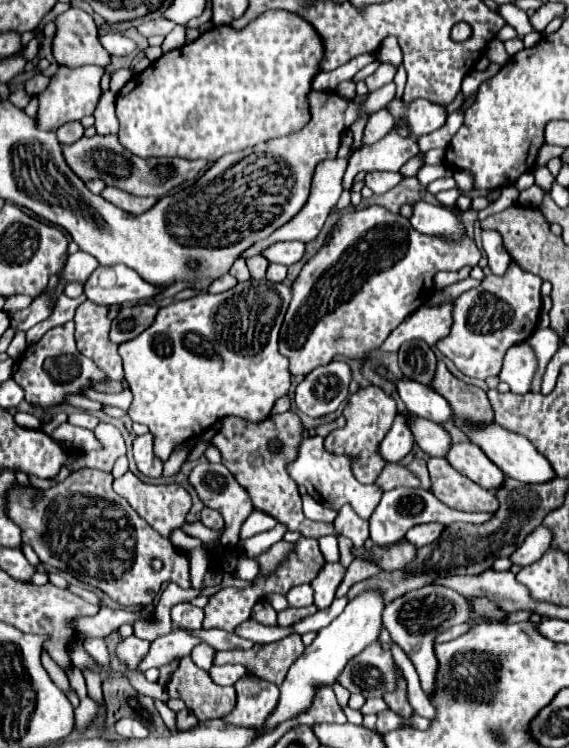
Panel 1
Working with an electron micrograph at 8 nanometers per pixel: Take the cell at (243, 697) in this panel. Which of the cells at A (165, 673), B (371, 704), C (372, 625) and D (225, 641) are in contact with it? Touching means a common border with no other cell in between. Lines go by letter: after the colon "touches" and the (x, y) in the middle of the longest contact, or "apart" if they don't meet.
A: apart
B: apart
C: touches (273, 709)
D: apart

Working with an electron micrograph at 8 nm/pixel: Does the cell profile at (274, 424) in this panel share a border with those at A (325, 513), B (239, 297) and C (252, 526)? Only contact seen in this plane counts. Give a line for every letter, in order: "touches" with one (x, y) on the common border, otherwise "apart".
A: touches (311, 519)
B: touches (244, 418)
C: touches (267, 513)

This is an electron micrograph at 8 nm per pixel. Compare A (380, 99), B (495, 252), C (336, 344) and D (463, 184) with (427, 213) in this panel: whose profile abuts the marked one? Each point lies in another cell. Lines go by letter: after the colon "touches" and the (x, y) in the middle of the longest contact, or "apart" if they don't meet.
A: apart
B: apart
C: touches (433, 234)
D: apart

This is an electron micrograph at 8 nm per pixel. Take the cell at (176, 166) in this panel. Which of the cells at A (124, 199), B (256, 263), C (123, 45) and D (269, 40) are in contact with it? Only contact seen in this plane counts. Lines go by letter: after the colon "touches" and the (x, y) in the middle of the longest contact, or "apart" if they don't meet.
A: touches (131, 193)
B: apart
C: apart
D: touches (158, 156)

